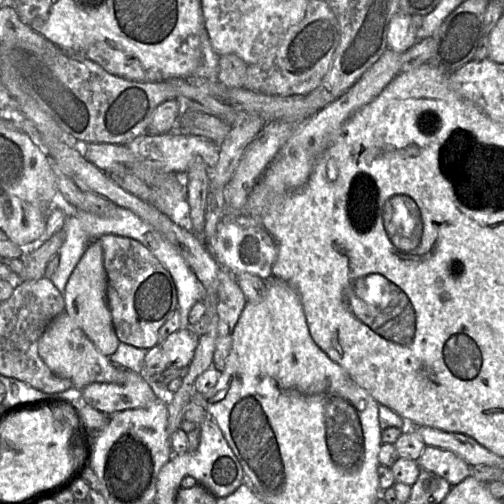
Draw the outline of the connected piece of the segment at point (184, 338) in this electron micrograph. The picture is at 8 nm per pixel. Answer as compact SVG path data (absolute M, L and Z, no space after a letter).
M190 328L179 329L161 343L167 358L167 368L188 367L192 362L198 345L199 336Z

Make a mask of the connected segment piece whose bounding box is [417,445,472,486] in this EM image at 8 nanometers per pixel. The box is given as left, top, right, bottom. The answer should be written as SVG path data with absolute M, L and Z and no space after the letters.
M425 445L419 459L417 460L417 463L421 469L431 471L446 479L451 486L455 486L462 482L471 474L472 469L466 461L457 456L454 452L429 445Z

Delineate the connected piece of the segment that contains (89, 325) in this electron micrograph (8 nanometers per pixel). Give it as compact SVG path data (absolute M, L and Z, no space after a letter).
M99 239L91 241L71 273L64 291L65 311L103 355L110 357L120 343L107 302L107 273L103 263L103 248Z

